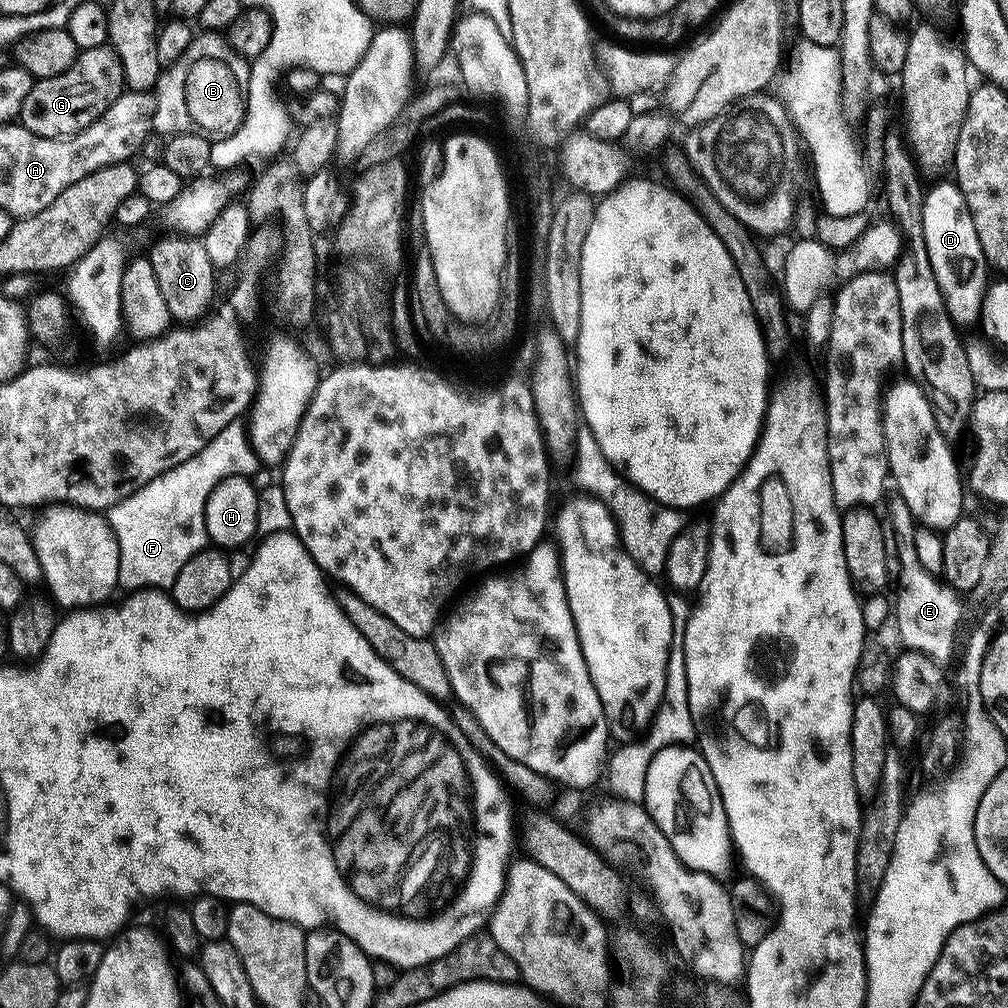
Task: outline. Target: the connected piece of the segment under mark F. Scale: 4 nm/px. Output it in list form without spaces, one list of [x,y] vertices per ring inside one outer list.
[[[235,420],[228,423],[195,455],[168,468],[146,486],[138,489],[134,495],[116,503],[109,509],[108,517],[119,544],[119,585],[132,592],[147,588],[169,589],[180,572],[187,569],[194,554],[207,545],[205,504],[213,487],[228,476],[251,477],[259,467],[260,459],[252,449],[245,425],[240,420]]]

